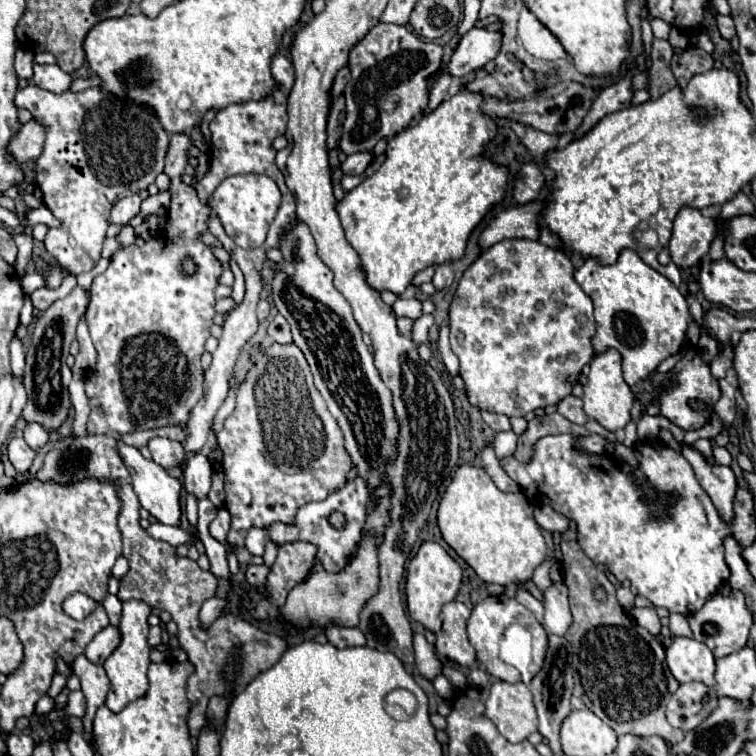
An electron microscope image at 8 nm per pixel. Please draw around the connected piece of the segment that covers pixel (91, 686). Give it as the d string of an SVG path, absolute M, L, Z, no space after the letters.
M85 656L75 658L73 672L81 680L81 692L85 694L85 700L87 700L87 710L85 710L85 716L81 718L83 736L91 744L93 752L97 752L97 748L93 744L93 736L91 736L91 724L95 718L95 710L105 702L105 696L109 692L109 678L107 678L103 666L91 664Z

